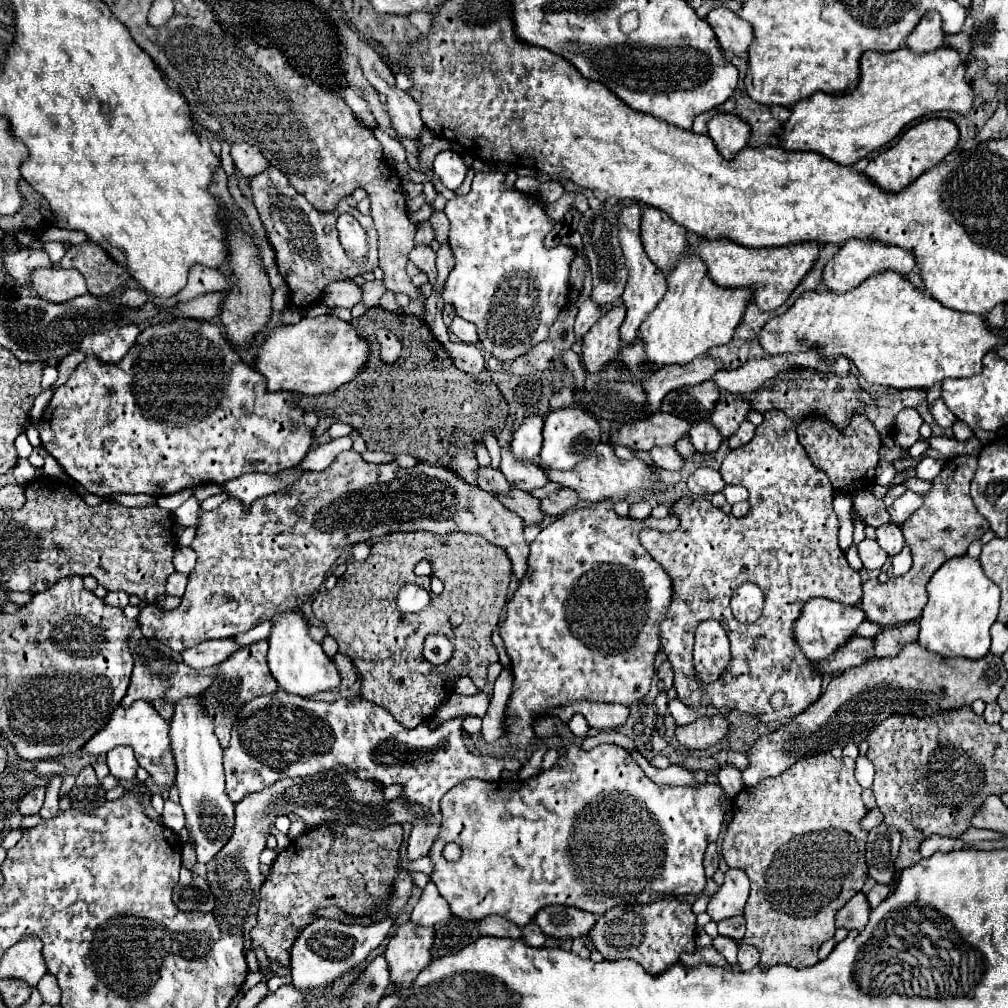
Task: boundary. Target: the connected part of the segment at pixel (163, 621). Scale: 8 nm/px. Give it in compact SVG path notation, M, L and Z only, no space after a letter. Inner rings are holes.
M347 450L341 452L327 470L303 472L303 476L293 482L287 492L257 498L249 506L239 498L227 498L215 510L201 512L197 536L191 544L197 552L197 564L189 574L185 596L181 598L177 610L161 610L155 604L147 604L137 618L141 632L147 638L161 640L177 652L205 640L233 638L235 634L247 632L279 612L301 608L307 598L321 588L329 568L349 544L367 538L377 540L391 532L409 530L429 530L437 536L445 536L453 530L481 534L509 554L517 580L523 580L527 572L529 544L523 536L523 520L515 512L509 512L509 508L505 508L493 494L467 484L445 466L417 464L413 468L399 468L395 462L369 464L355 450ZM297 506L303 508L301 514L295 510Z

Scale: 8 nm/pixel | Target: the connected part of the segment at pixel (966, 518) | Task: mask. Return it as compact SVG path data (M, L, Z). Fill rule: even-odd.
M955 456L945 462L943 472L933 480L931 490L925 494L923 506L903 524L903 534L913 554L911 570L903 576L891 578L887 584L879 584L879 580L867 580L863 584L861 608L865 610L867 620L881 626L897 626L917 620L927 604L925 586L937 568L955 556L967 554L967 546L989 530L989 522L977 512L969 494L969 482L975 470L975 456Z

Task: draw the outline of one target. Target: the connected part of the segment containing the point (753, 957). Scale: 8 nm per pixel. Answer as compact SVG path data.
M739 942L739 968L741 970L751 970L757 964L759 964L759 952L757 952L757 948L749 946L745 942Z

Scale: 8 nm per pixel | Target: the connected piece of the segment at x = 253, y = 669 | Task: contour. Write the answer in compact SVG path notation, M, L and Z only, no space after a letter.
M259 640L247 648L233 652L223 664L219 664L219 676L215 678L213 686L201 694L201 702L215 724L215 736L219 738L221 746L229 744L229 732L237 720L237 712L245 704L245 700L253 700L255 696L273 694L277 690L277 682L273 680L267 668L267 640Z

